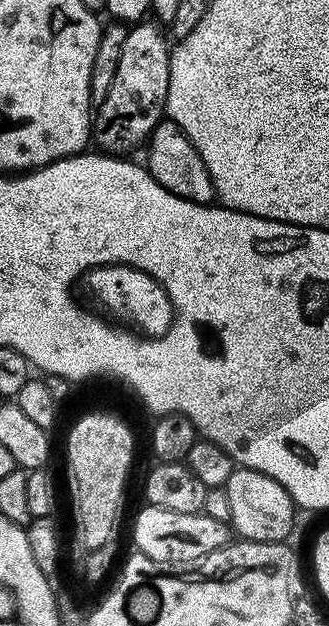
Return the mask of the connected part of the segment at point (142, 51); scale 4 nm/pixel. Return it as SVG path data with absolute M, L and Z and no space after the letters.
M139 22L128 27L113 86L109 86L105 102L97 105L93 116L93 144L99 147L96 149L100 153L108 156L123 158L134 148L142 149L167 110L171 65L171 48L167 44L169 36L158 23L147 23Z

